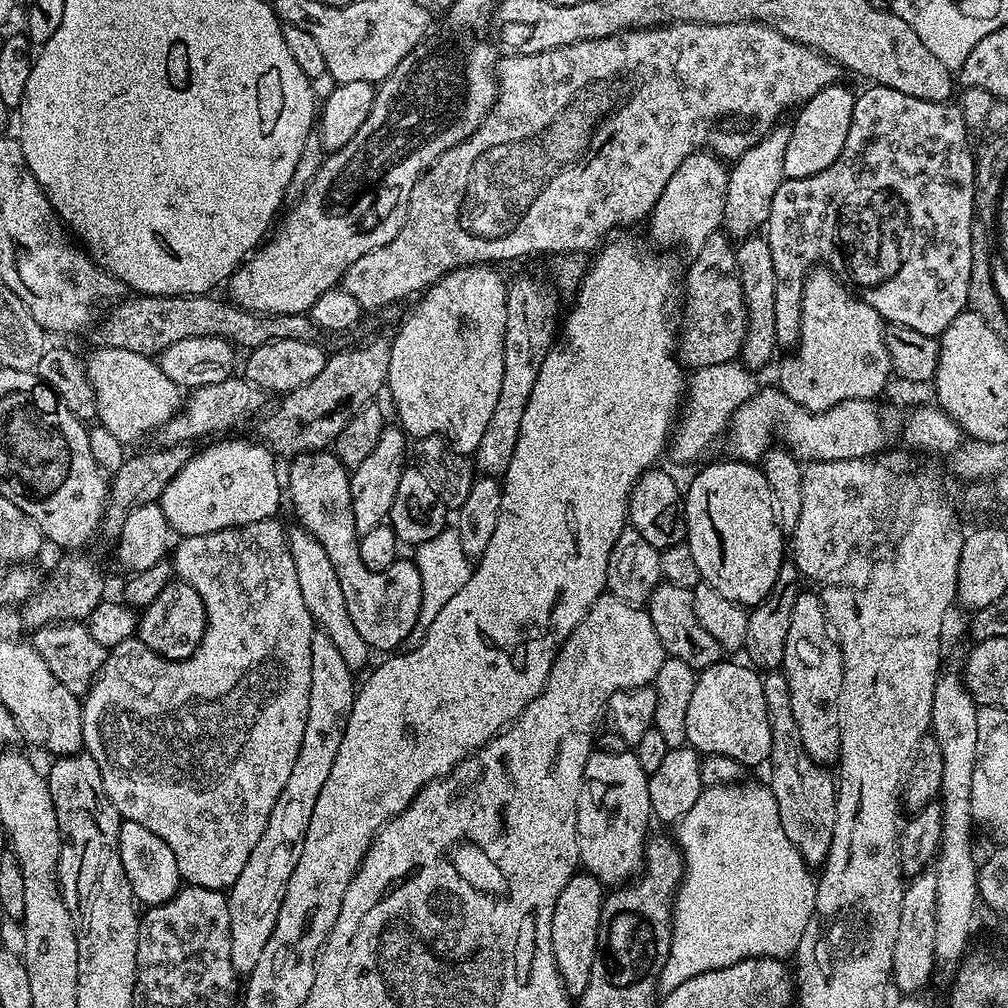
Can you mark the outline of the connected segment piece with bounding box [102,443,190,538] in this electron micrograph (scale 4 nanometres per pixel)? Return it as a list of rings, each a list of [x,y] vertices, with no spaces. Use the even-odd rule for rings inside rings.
[[[169,444],[158,446],[154,452],[142,452],[138,456],[129,455],[118,471],[111,473],[112,492],[107,493],[106,507],[102,517],[102,532],[112,538],[119,537],[122,526],[130,514],[138,506],[155,504],[169,482],[182,470],[190,455],[189,445]]]

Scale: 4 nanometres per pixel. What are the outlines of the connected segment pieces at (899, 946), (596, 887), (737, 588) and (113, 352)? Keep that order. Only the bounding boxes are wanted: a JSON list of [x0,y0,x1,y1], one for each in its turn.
[[891,870,938,994],[552,874,606,998],[684,458,786,606],[86,346,182,446]]

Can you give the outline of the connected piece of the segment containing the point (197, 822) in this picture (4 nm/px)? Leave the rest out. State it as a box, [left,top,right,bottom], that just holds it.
[80,518,314,890]

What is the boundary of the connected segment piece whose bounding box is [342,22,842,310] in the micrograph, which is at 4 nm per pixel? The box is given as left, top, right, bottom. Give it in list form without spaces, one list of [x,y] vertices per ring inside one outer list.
[[[755,22],[677,24],[658,28],[637,28],[620,32],[616,36],[607,36],[601,40],[579,40],[577,44],[546,50],[538,54],[525,56],[508,54],[505,57],[505,60],[503,57],[495,67],[498,91],[496,103],[489,110],[488,117],[461,144],[447,148],[428,167],[428,171],[420,175],[419,182],[410,194],[408,220],[402,231],[393,240],[386,242],[386,246],[378,246],[378,250],[370,250],[370,254],[362,254],[362,258],[358,258],[358,262],[351,264],[345,272],[342,286],[347,292],[354,294],[354,298],[358,298],[361,309],[384,308],[387,304],[394,304],[404,299],[411,292],[423,293],[447,272],[452,271],[453,268],[462,268],[465,264],[516,260],[519,256],[530,255],[531,252],[591,253],[601,241],[620,230],[615,228],[620,228],[623,224],[636,224],[643,216],[645,219],[651,213],[662,190],[666,190],[666,182],[670,182],[674,170],[682,166],[682,162],[691,152],[707,149],[709,152],[715,152],[725,161],[735,162],[743,152],[750,150],[758,142],[762,142],[762,138],[766,138],[768,131],[776,127],[783,117],[780,115],[791,104],[799,106],[806,103],[810,97],[818,94],[818,90],[837,83],[842,75],[842,69],[835,60],[778,34],[778,30],[774,30],[768,24]]]

